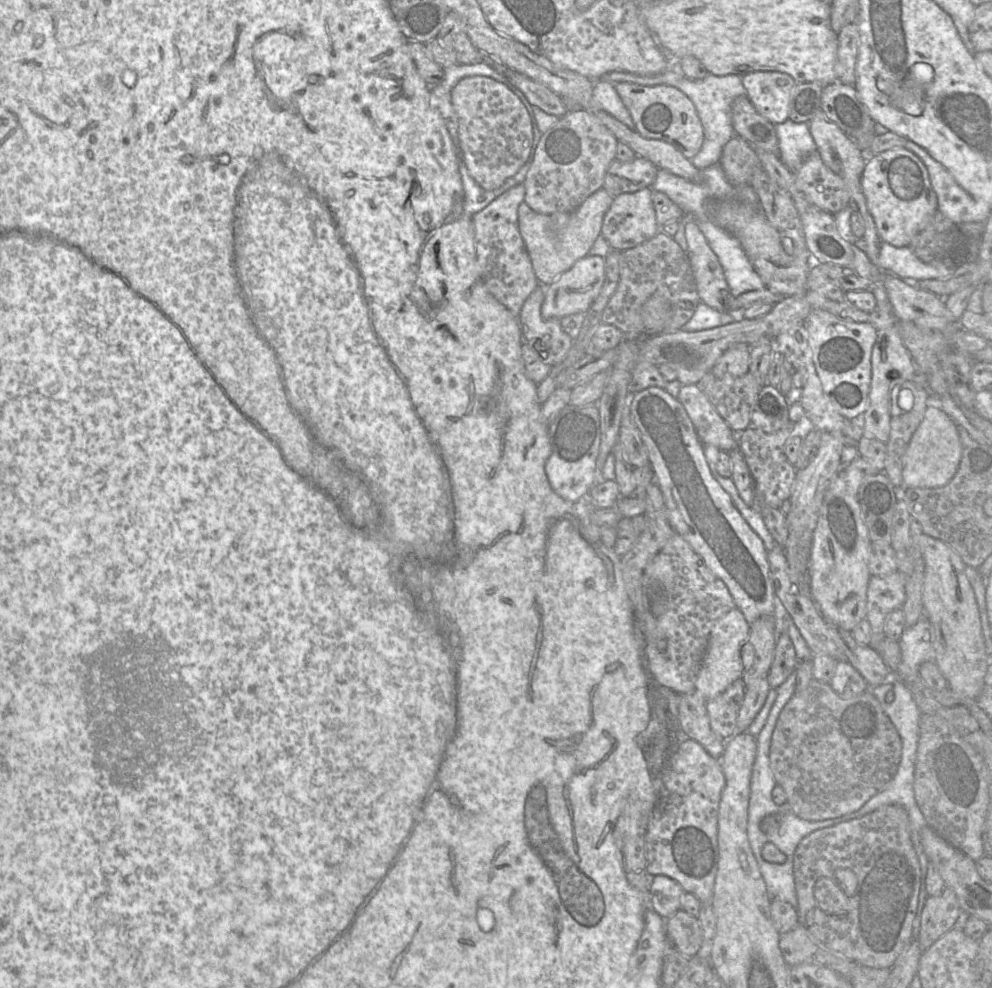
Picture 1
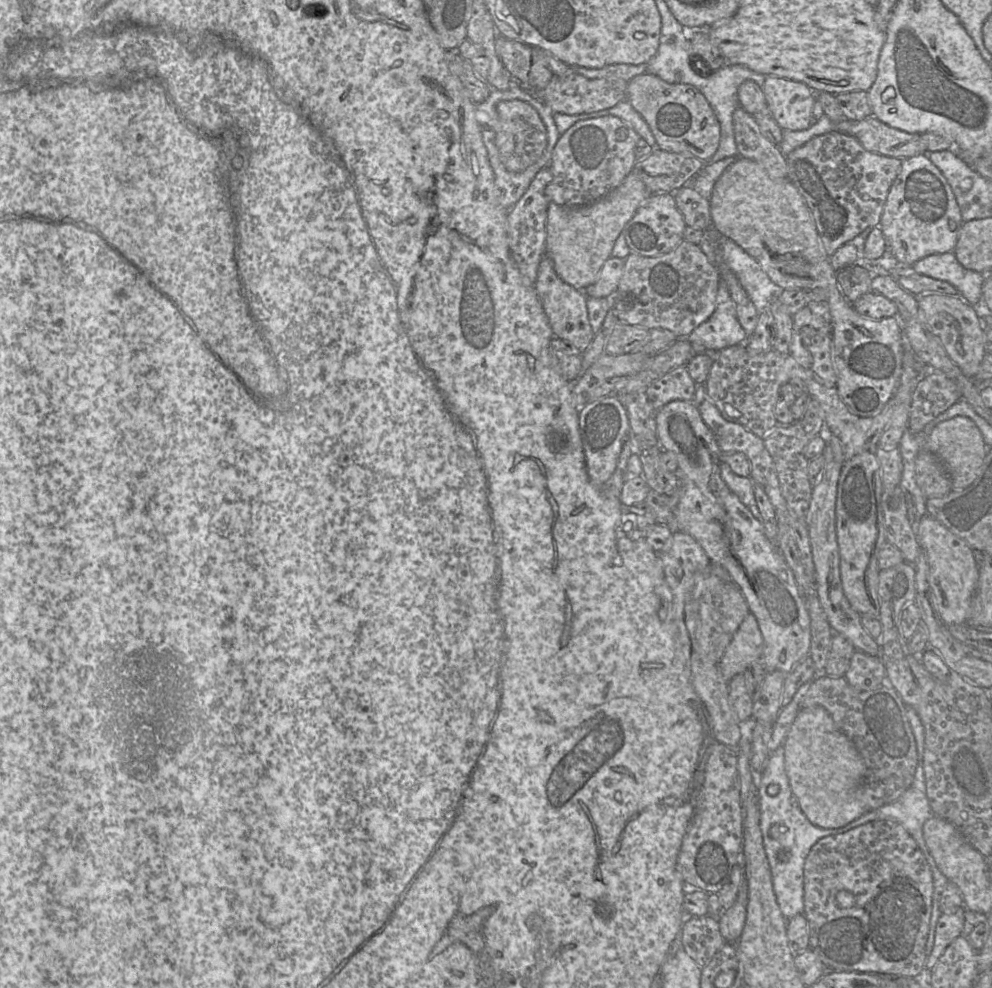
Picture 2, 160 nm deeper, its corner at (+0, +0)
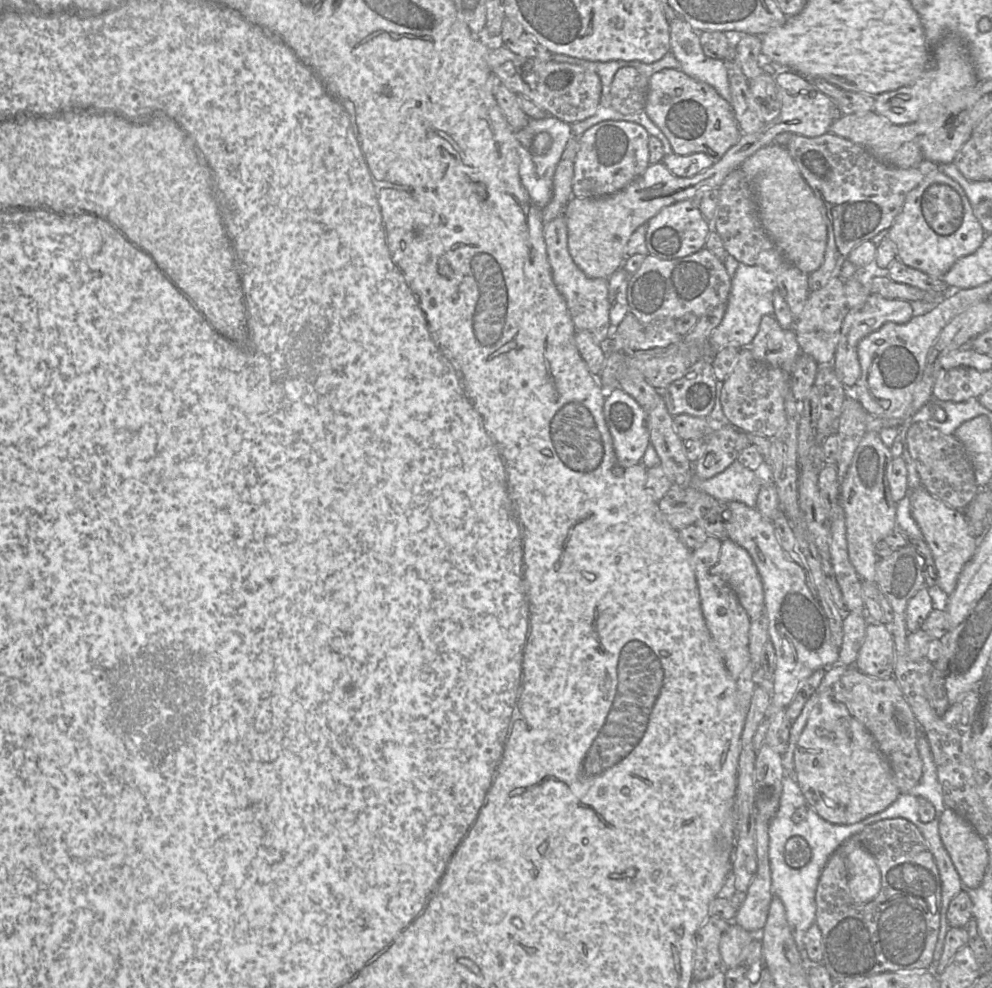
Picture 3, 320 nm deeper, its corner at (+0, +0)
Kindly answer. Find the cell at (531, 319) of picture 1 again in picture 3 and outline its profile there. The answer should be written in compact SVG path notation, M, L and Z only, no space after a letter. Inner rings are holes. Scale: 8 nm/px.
M563 214L545 225L544 239L553 281L565 299L575 328L577 330L585 330L596 341L603 342L613 328L609 320L608 278L589 278L575 264L568 250L568 229Z

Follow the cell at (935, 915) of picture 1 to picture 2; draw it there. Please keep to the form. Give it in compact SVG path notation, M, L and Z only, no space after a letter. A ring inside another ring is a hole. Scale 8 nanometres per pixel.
M965 907L959 908L950 914L941 914L936 924L933 949L926 959L925 969L931 971L947 946L961 936L964 916Z

